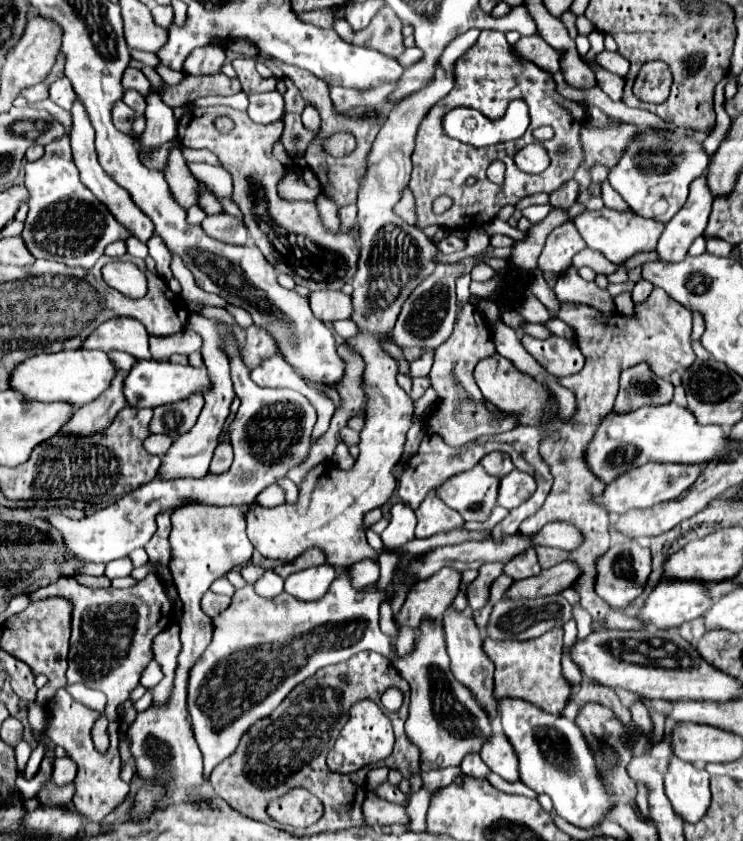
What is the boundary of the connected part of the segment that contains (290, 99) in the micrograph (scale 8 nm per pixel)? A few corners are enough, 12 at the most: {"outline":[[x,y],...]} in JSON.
{"outline":[[289,80],[283,95],[285,113],[302,114],[306,102]]}

